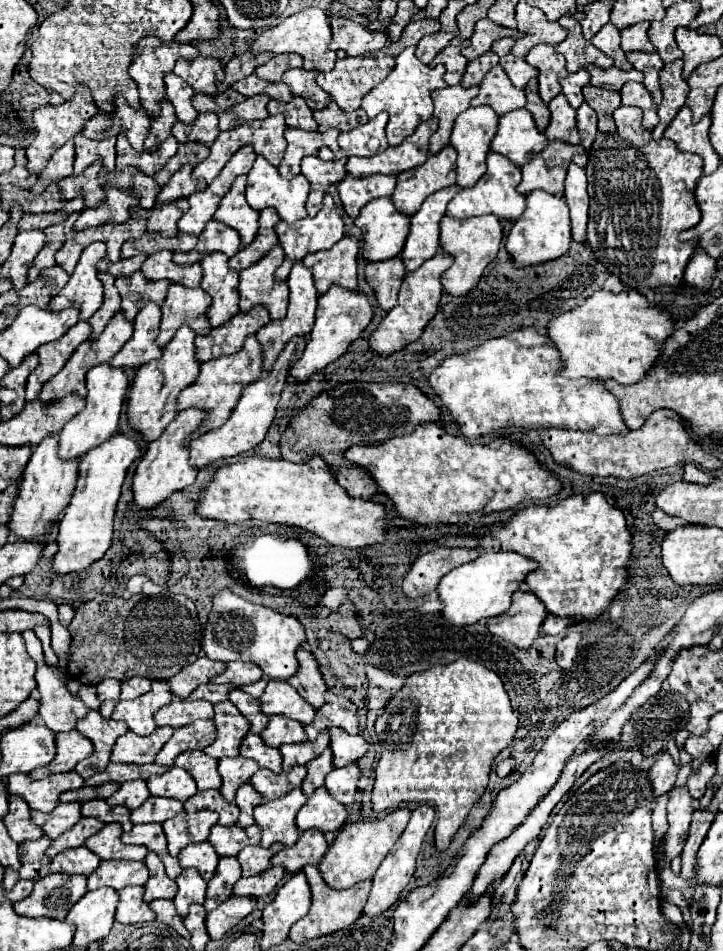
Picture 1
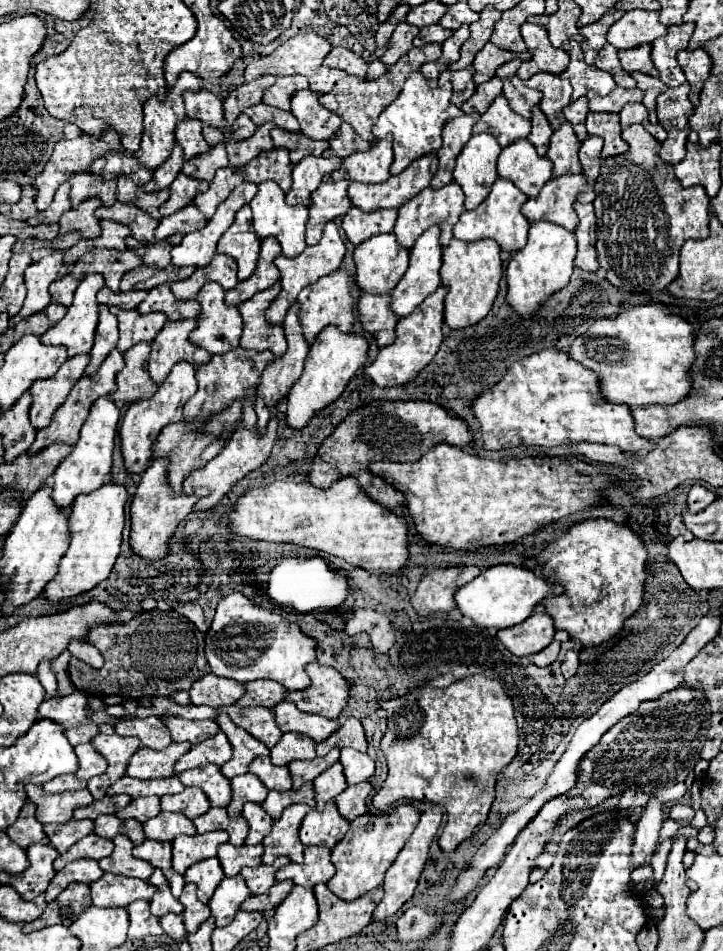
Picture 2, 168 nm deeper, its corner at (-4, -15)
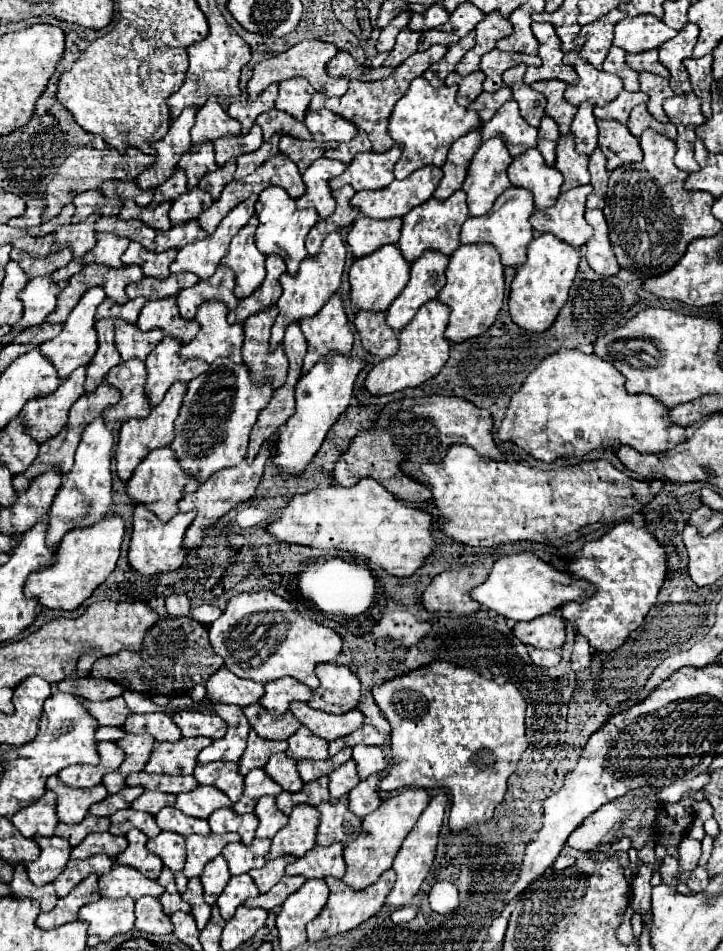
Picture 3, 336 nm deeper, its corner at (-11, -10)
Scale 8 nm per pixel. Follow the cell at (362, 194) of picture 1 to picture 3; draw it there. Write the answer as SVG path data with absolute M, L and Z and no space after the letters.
M357 218L349 230L347 244L355 258L363 258L373 254L385 244L397 244L401 236L401 218L391 220L373 220L373 218Z

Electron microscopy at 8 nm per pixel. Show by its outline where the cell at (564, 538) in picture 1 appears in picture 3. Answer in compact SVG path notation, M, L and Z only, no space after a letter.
M631 522L617 524L601 540L593 540L583 546L577 560L569 564L569 572L597 586L595 596L589 602L569 602L561 606L563 618L583 634L589 644L599 652L613 652L625 644L629 634L637 630L657 602L657 594L667 574L667 556L661 544L645 528L637 528Z

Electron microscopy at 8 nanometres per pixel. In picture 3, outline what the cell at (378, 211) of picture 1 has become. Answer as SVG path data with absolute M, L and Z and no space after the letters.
M383 246L367 258L355 260L349 270L349 284L351 284L351 306L355 310L367 312L385 312L389 304L399 296L409 280L409 264L403 258L397 246Z

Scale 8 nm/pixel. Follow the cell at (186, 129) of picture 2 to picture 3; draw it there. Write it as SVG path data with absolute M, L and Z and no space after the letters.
M203 144L203 146L193 146L187 154L181 156L179 166L185 170L187 174L187 186L197 186L199 180L209 174L209 170L217 168L215 164L215 152L213 152L213 144Z

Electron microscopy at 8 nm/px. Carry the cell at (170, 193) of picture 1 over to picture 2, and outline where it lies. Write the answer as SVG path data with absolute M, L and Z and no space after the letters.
M194 201L186 207L182 207L180 211L176 211L174 215L162 217L158 227L156 227L156 239L166 239L174 233L190 233L196 231L200 227L206 225L206 217L202 215L202 211L198 211L198 207L194 205Z

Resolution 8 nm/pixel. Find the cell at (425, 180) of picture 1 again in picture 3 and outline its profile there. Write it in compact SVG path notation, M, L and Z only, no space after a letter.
M457 190L451 198L445 202L439 202L435 198L429 198L427 202L419 204L413 208L405 218L403 218L403 230L401 230L401 240L399 240L399 250L407 258L409 264L413 264L423 250L437 250L445 256L451 256L459 246L459 230L463 222L469 218L467 202L465 202L465 192Z

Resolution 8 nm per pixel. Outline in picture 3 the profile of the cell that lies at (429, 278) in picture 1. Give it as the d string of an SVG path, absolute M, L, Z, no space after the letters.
M429 300L427 304L423 304L419 314L415 314L415 318L399 332L397 354L373 366L373 370L365 380L365 388L373 396L381 396L381 394L393 394L405 388L417 388L425 380L437 376L449 358L449 342L443 336L447 328L447 320L449 320L449 308L445 304L437 300Z

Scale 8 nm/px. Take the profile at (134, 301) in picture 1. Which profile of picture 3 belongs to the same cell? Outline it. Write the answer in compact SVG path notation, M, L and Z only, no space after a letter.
M121 318L113 320L113 326L115 326L115 346L123 360L141 358L141 362L143 362L147 358L147 354L157 346L157 342L161 342L161 338L165 338L161 330L141 332L135 324L121 322Z

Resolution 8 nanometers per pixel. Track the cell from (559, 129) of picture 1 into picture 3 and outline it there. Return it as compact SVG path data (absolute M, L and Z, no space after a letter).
M571 134L565 138L559 138L559 142L557 142L557 164L555 164L555 168L565 178L561 192L589 182L587 156L575 152L575 140Z

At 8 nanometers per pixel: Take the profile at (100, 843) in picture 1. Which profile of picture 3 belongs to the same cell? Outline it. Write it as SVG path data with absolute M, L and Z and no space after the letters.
M133 828L127 832L127 840L129 840L129 846L125 852L121 852L117 856L117 862L139 870L143 876L147 876L151 880L157 880L161 870L163 870L163 862L159 856L155 856L147 850L145 844L149 838L141 830Z

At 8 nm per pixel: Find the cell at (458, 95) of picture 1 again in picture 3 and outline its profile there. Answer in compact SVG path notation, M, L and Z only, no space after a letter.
M473 130L471 134L459 138L451 146L447 162L441 168L443 170L443 180L441 180L439 188L435 190L433 198L447 200L453 192L457 192L463 186L469 162L473 158L473 154L477 152L477 146L481 146L481 134L477 130Z

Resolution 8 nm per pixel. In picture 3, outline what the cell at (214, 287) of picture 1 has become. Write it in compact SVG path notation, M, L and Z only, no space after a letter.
M205 302L197 310L199 334L181 348L181 358L201 358L211 364L217 358L231 358L241 364L243 326L227 322L227 308L221 302Z

